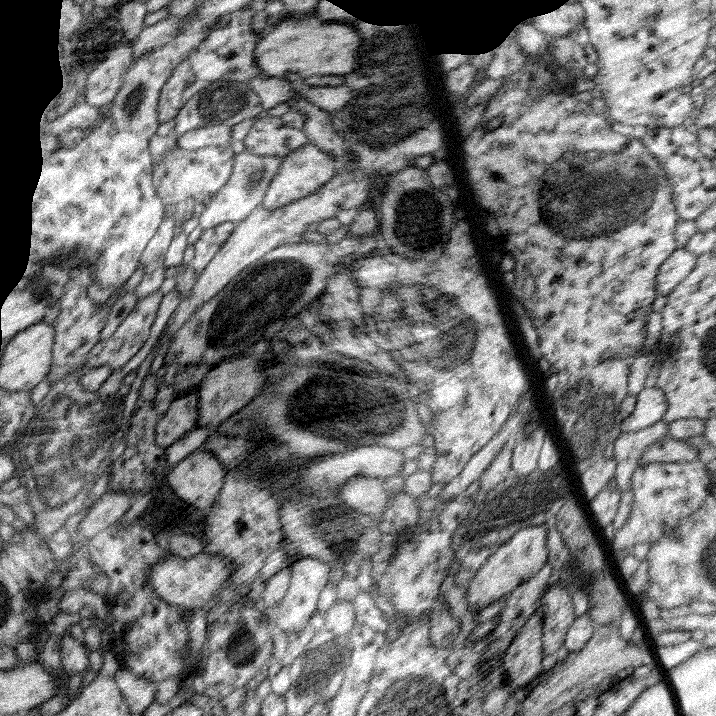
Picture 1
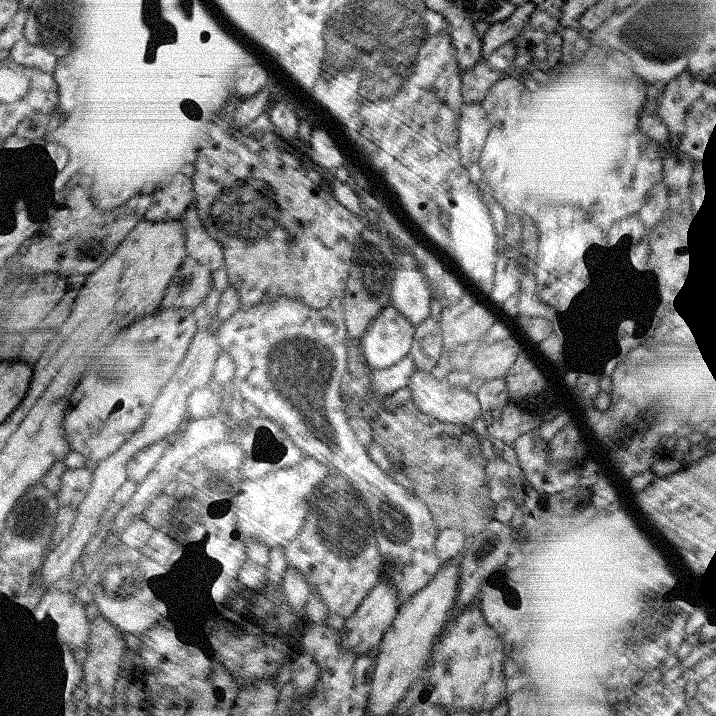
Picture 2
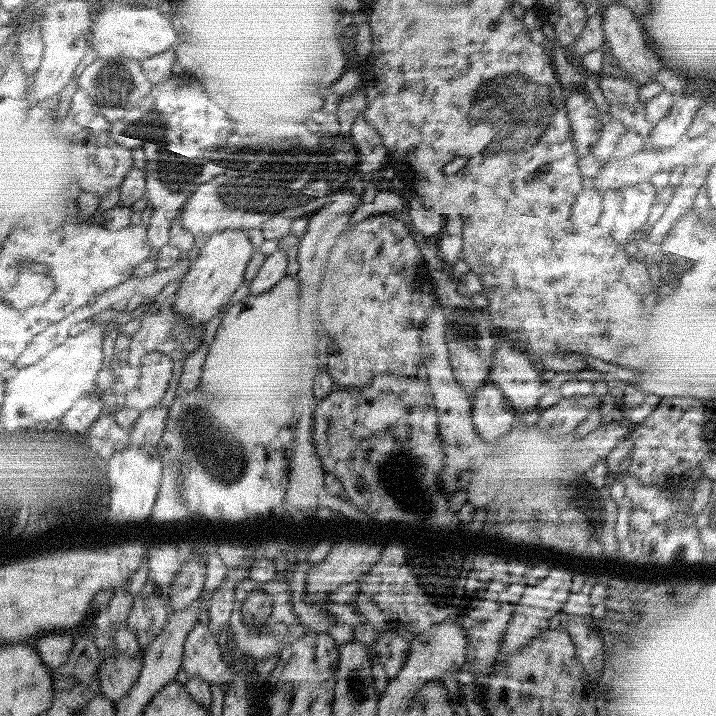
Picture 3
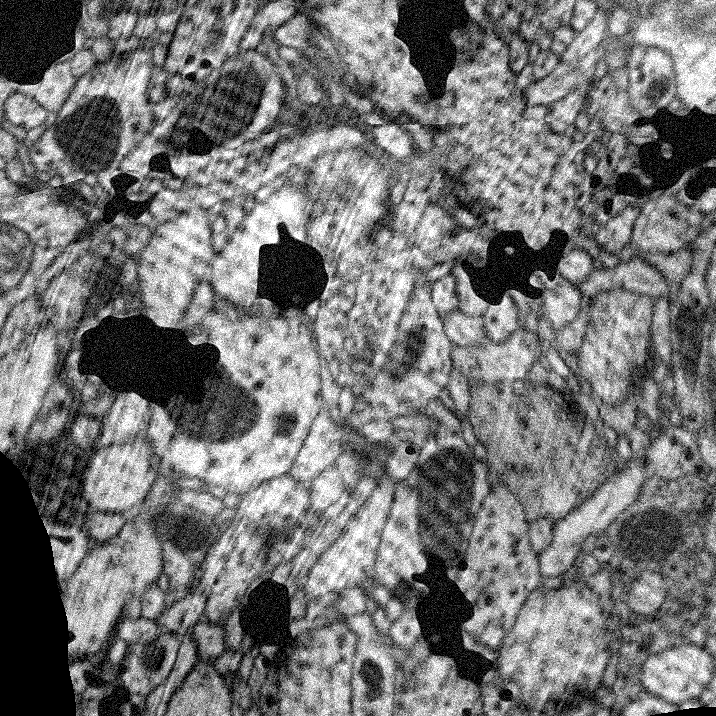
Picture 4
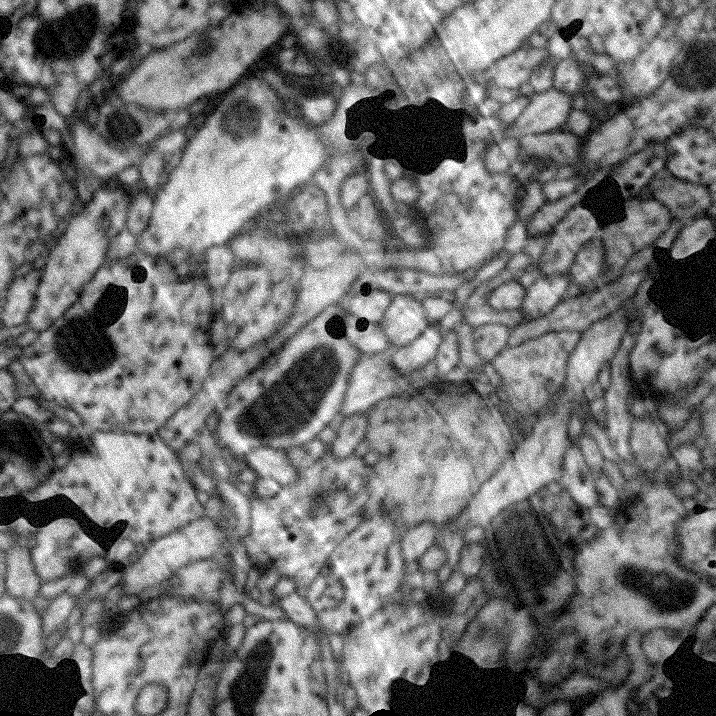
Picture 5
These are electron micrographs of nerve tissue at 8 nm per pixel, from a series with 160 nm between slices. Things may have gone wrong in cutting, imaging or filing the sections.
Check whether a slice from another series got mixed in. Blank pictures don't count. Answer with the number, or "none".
none

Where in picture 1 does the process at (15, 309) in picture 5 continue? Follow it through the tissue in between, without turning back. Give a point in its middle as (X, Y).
(225, 388)

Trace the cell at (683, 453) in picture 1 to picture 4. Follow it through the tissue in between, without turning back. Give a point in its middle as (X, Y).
(494, 361)

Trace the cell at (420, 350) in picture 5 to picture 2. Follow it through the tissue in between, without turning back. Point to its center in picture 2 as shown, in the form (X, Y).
(473, 325)

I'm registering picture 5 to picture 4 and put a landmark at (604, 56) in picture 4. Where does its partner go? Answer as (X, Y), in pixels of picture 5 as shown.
(596, 112)

